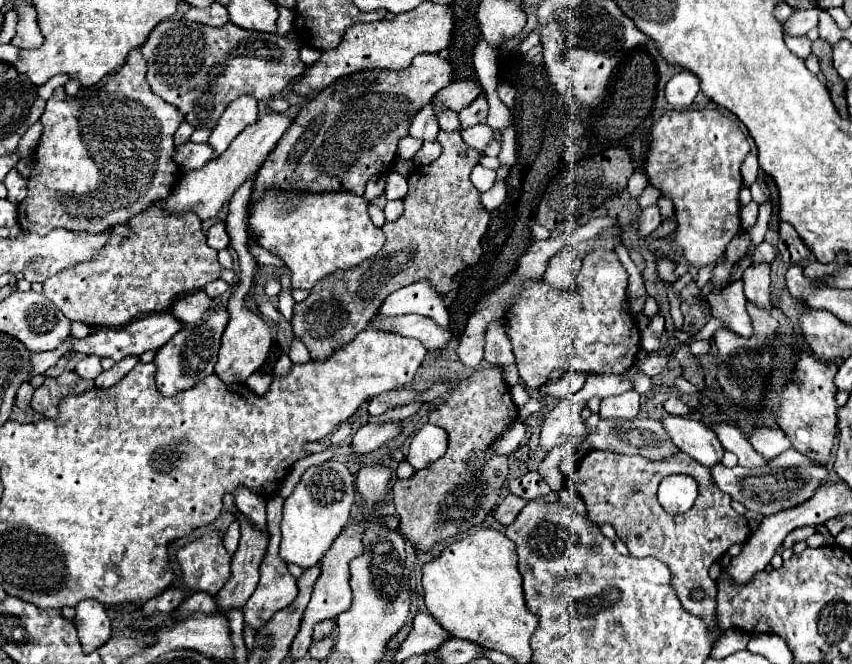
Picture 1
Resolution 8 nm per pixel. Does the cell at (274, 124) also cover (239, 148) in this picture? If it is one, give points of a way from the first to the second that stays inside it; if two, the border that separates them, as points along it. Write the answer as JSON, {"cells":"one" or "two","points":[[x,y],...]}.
{"cells":"one","points":[[256,138]]}

